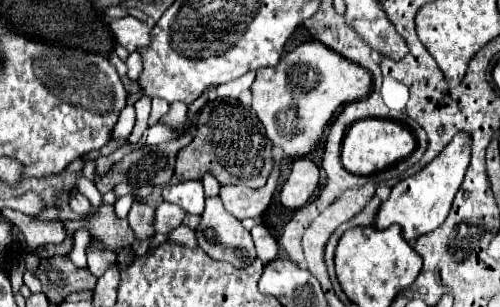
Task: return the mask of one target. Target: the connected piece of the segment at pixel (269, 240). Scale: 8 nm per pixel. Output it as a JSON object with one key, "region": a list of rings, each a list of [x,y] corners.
{"region":[[[262,223],[254,225],[252,239],[254,239],[256,253],[258,253],[262,263],[268,263],[268,261],[272,261],[278,255],[278,243],[276,243],[276,239],[268,233],[268,229]]]}

